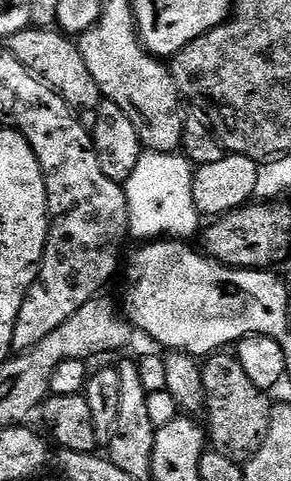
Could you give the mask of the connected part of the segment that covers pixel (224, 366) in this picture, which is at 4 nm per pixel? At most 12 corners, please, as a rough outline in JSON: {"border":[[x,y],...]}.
{"border":[[238,357],[202,362],[214,452],[245,463],[265,443],[272,398]]}

